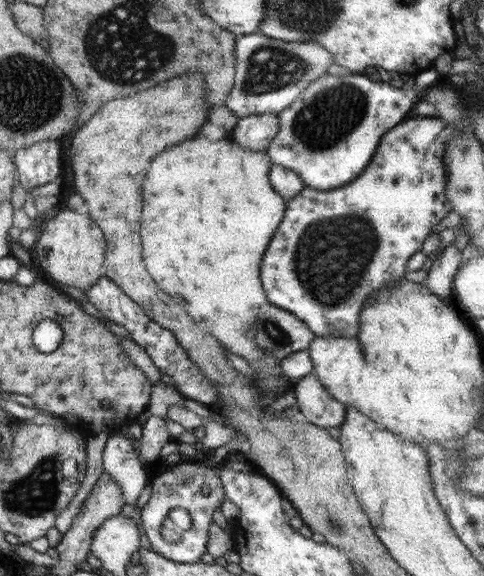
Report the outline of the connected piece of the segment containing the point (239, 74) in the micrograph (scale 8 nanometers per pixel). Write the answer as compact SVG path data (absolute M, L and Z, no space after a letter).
M260 31L253 35L236 36L236 68L233 91L220 105L230 109L239 119L254 114L278 114L290 108L310 83L327 75L334 57L320 43L286 43L270 39Z

